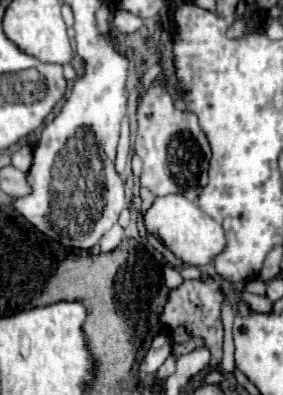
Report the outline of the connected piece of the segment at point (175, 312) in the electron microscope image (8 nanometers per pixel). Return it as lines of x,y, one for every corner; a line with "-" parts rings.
198,279
198,281
184,281
178,289
170,291
168,305
164,307
164,323
172,333
174,353
184,355
196,347
210,347
212,351
212,367
216,367
222,359
222,321
220,321
220,305
222,305
222,291
218,279

